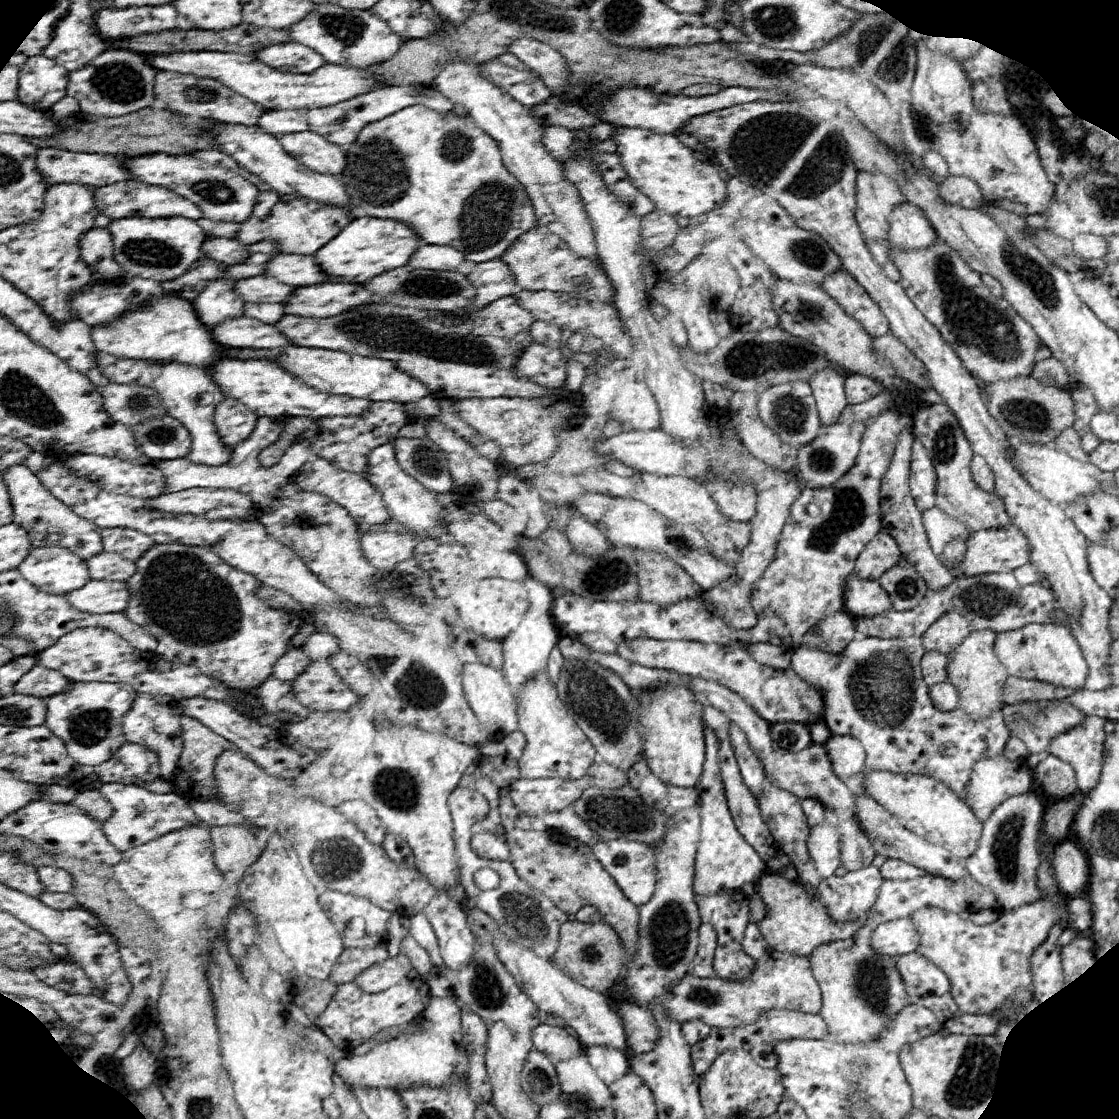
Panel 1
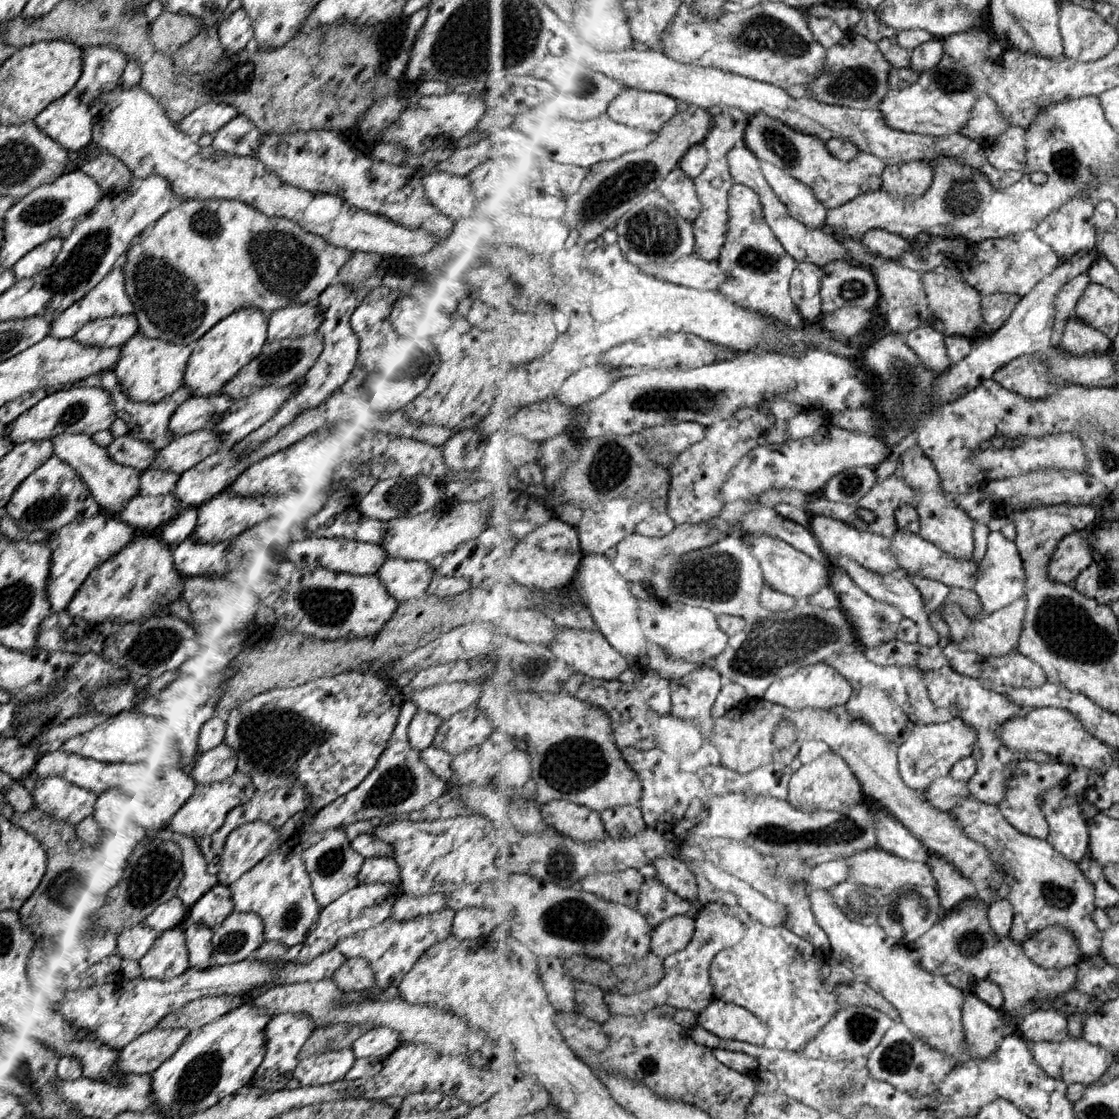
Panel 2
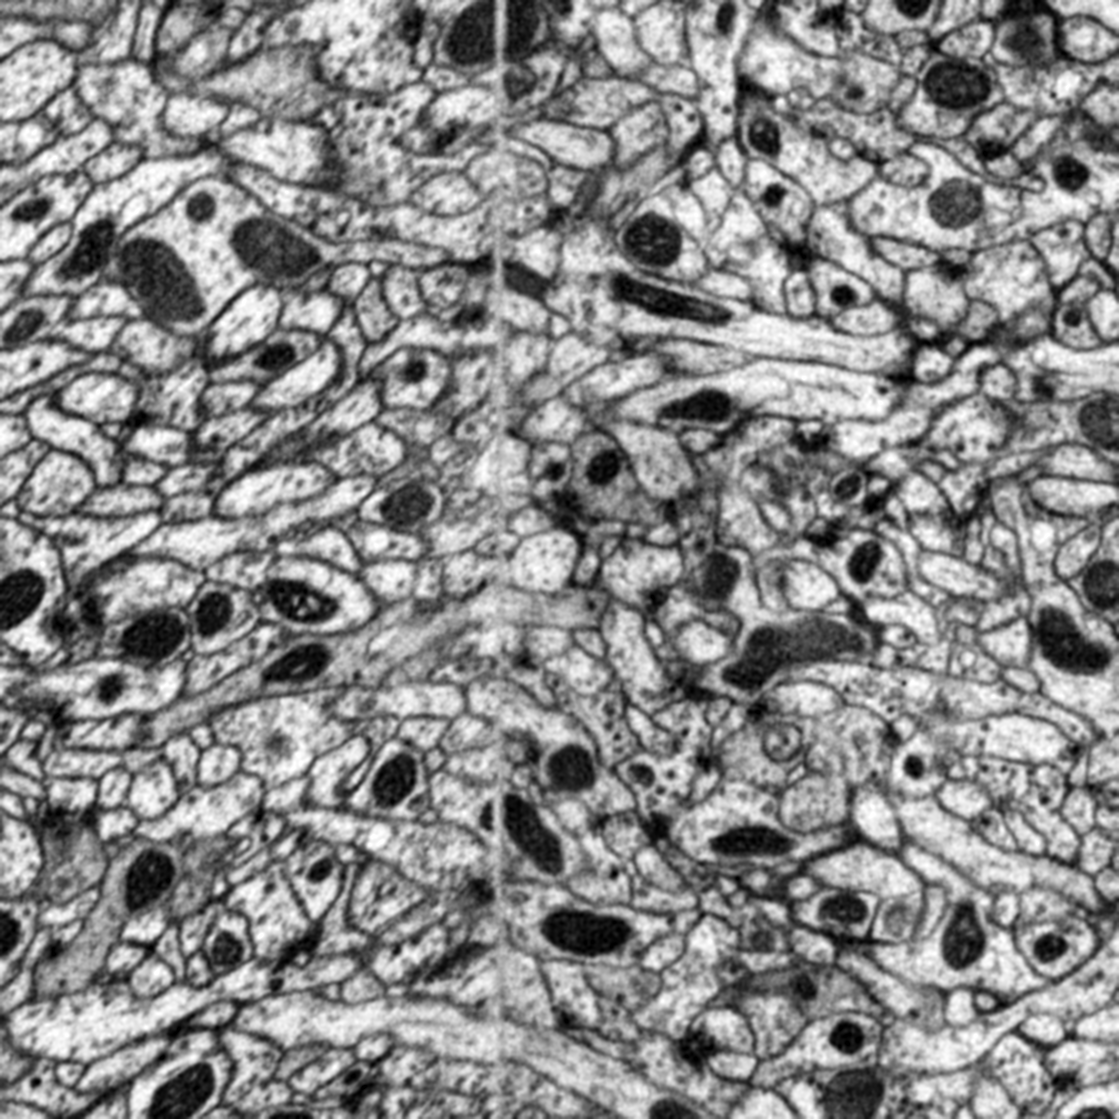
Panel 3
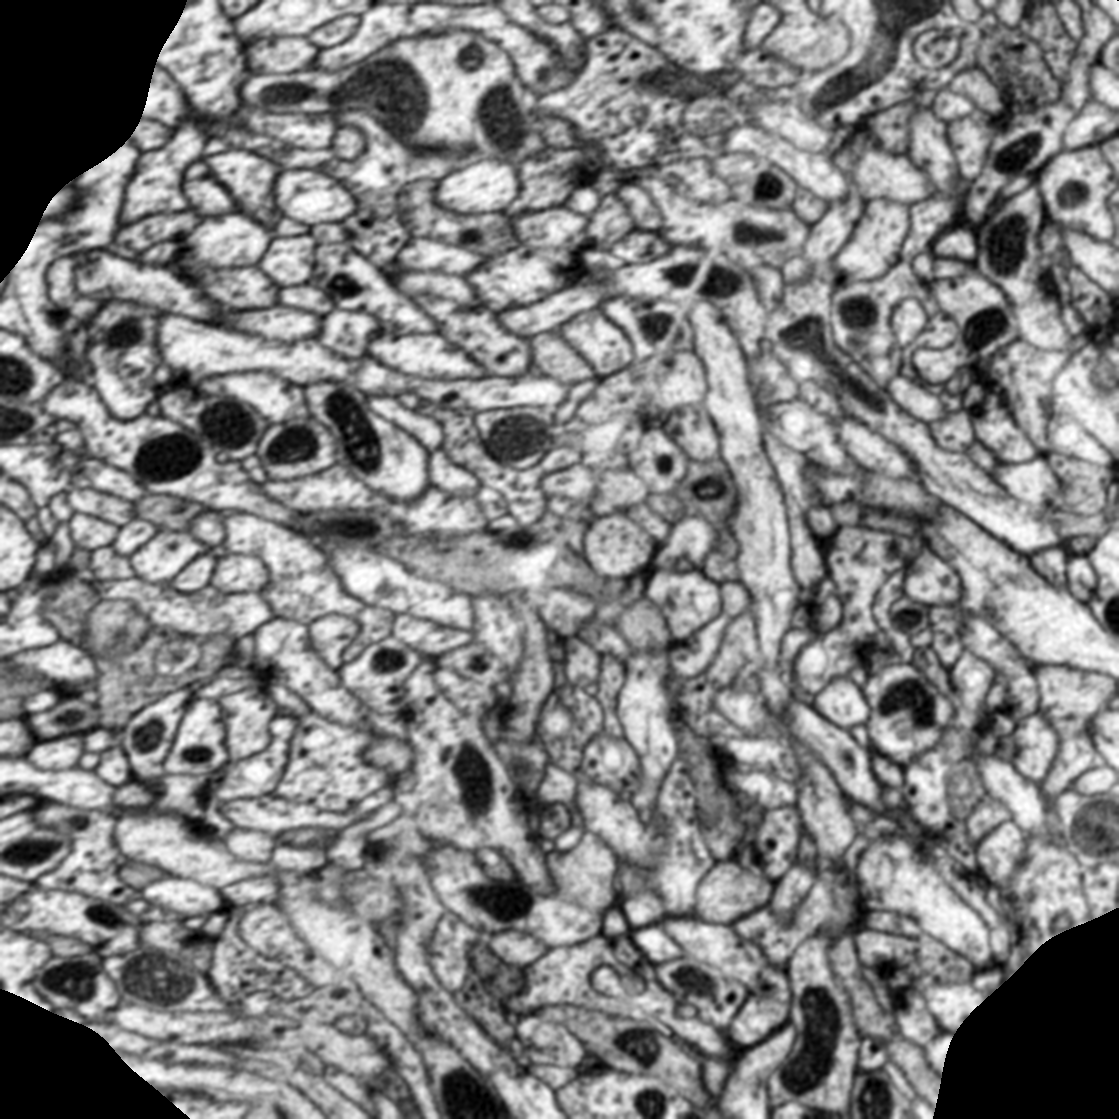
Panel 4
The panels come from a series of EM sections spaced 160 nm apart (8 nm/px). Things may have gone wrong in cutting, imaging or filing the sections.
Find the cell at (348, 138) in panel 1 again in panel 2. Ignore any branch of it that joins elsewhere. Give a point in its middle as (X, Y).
(108, 299)

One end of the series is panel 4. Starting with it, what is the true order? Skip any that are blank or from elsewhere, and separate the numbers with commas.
4, 3, 2, 1

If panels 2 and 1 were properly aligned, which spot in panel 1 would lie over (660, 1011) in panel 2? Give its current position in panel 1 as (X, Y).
(310, 1034)

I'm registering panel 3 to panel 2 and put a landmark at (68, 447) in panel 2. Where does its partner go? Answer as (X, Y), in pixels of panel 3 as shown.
(71, 441)

